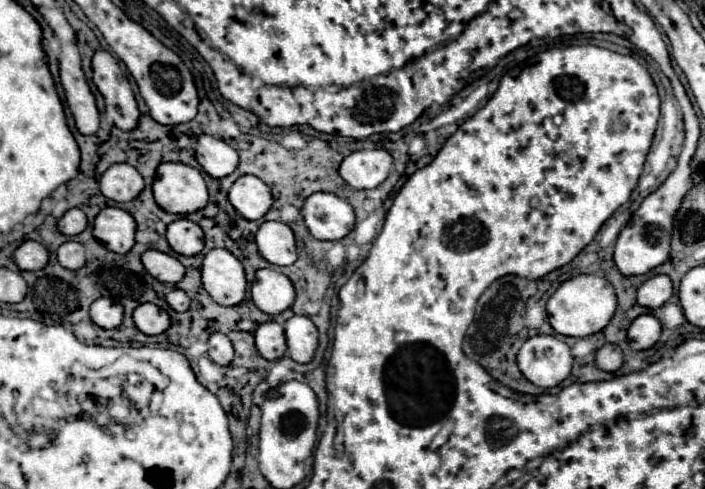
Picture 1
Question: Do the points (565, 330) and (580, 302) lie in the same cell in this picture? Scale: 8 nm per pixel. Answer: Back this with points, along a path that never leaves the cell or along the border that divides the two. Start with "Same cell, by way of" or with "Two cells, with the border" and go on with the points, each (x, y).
Same cell, by way of (574, 319)

